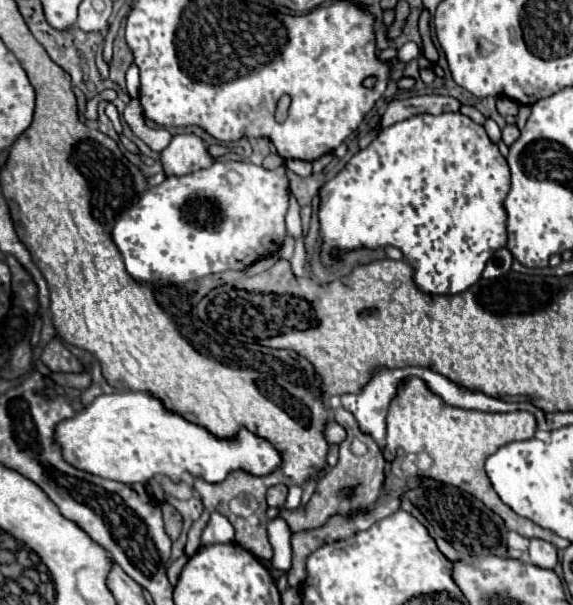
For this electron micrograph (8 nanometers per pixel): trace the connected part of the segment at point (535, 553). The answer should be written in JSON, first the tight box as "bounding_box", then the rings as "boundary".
{"bounding_box":[527,539,557,569],"boundary":[[[531,539],[527,559],[541,569],[553,569],[557,565],[557,549],[543,539]]]}

